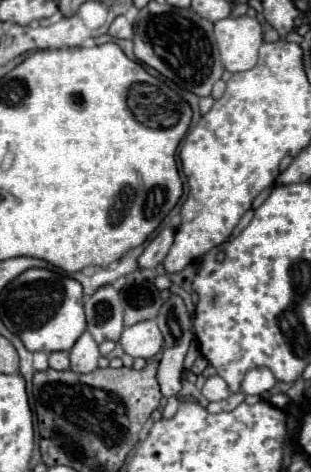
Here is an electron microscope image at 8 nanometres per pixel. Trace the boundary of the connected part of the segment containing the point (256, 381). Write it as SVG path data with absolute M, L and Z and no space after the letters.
M256 367L256 369L252 369L252 371L244 377L244 381L242 381L242 391L244 391L246 395L262 395L262 393L268 393L268 391L274 387L274 383L276 383L276 379L274 379L274 375L272 375L270 369L266 369L266 367Z

